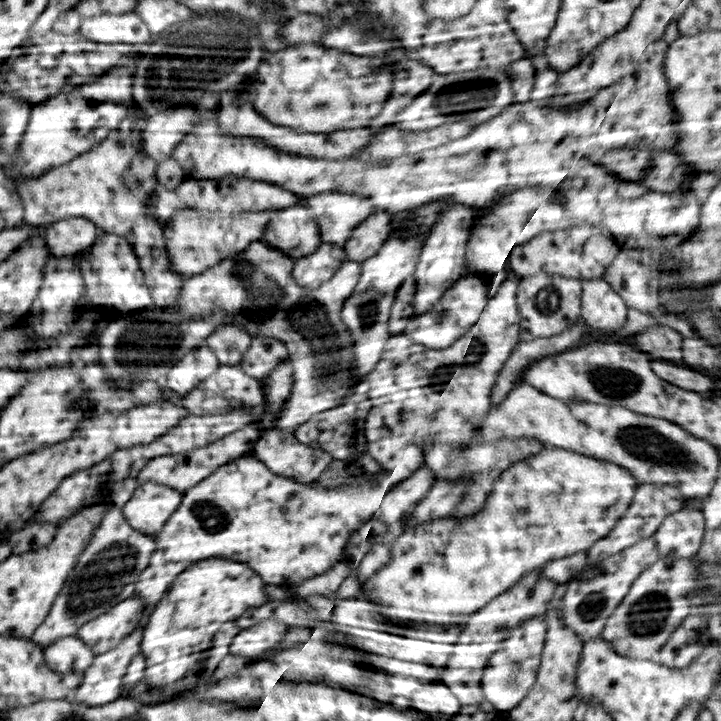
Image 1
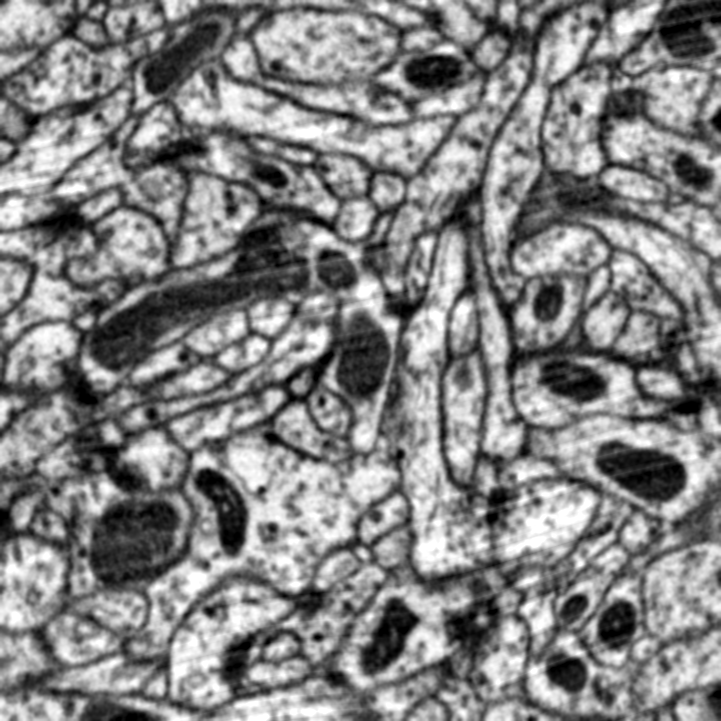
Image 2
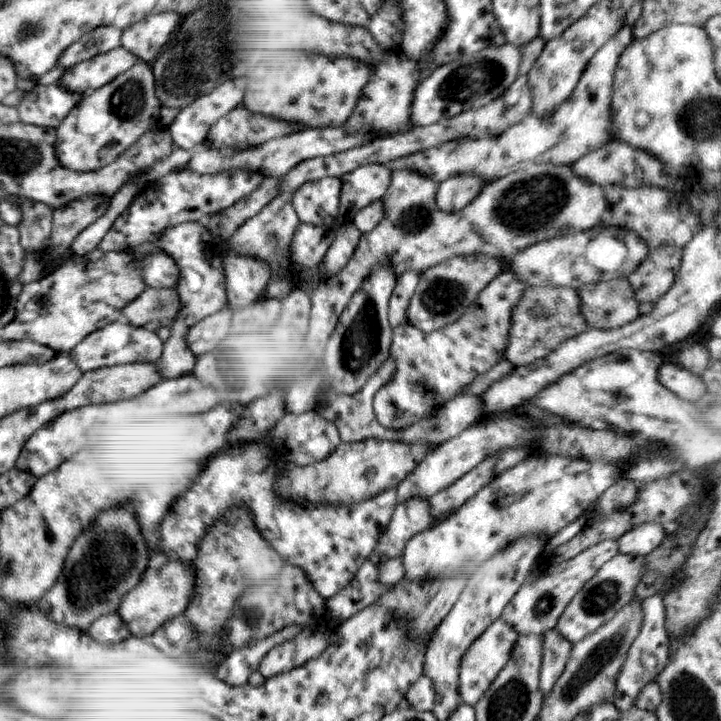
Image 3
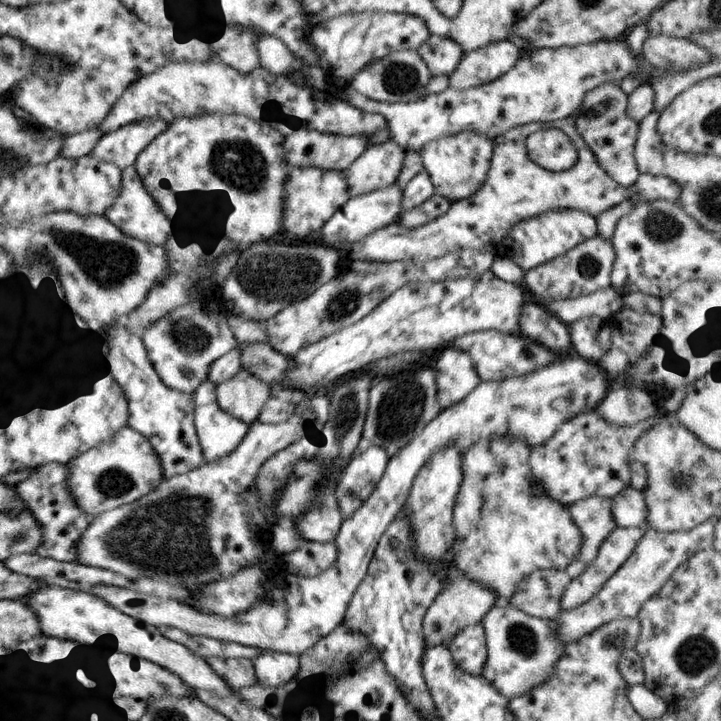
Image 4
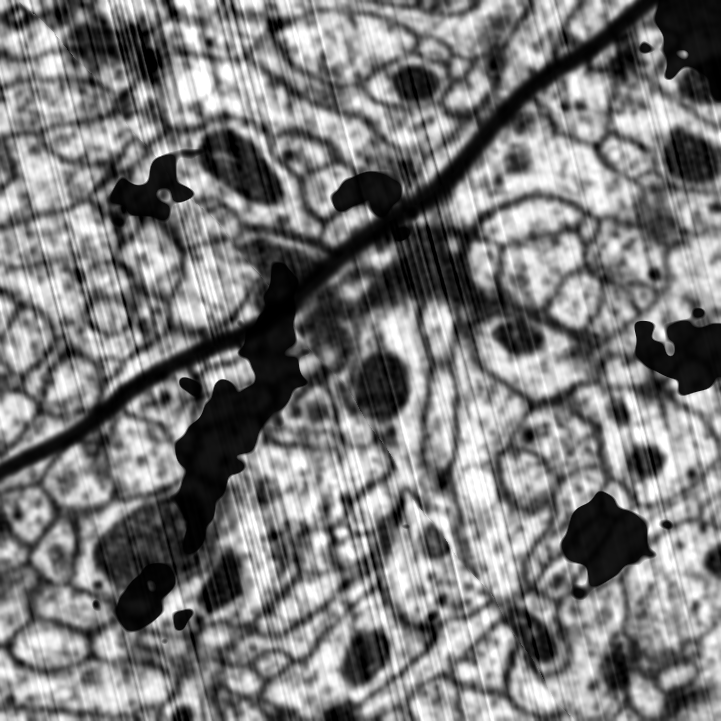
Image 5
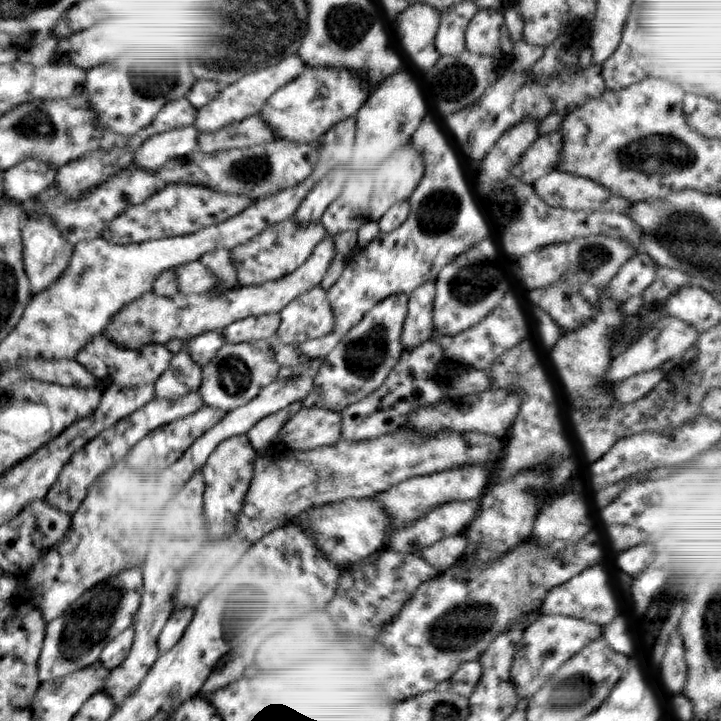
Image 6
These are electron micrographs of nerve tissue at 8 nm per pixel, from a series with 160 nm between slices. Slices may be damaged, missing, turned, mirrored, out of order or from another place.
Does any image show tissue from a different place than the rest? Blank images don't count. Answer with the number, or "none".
none

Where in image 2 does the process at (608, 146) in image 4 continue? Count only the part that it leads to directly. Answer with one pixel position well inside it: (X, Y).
(576, 117)

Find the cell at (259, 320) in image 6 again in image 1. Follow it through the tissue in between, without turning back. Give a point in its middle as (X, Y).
(266, 354)

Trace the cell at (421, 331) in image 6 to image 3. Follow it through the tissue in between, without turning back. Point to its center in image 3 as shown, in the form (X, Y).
(406, 285)

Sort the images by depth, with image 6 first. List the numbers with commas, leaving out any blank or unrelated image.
6, 3, 1, 2, 5, 4

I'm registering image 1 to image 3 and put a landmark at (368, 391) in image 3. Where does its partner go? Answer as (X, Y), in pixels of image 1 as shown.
(363, 410)

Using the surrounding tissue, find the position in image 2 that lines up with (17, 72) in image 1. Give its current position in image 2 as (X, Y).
(39, 77)

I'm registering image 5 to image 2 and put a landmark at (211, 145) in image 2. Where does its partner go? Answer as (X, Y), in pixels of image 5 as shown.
(211, 149)

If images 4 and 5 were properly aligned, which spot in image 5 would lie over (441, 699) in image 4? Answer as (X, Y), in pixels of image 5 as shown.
(454, 704)

